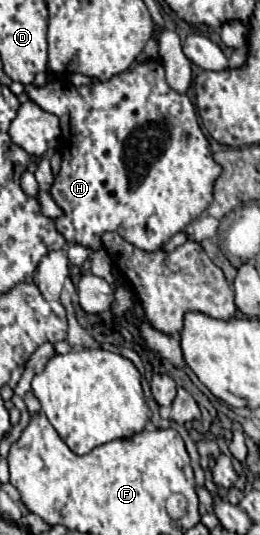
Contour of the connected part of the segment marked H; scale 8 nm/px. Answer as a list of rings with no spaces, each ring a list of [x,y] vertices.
[[[142,62],[126,72],[114,74],[106,82],[86,86],[68,86],[58,78],[48,78],[40,88],[26,84],[24,92],[42,110],[60,118],[62,136],[58,152],[62,156],[62,170],[54,178],[50,194],[64,210],[64,216],[56,220],[56,228],[68,244],[96,248],[104,232],[118,232],[136,248],[156,252],[176,232],[196,220],[212,202],[212,188],[222,166],[212,158],[210,142],[198,126],[188,96],[174,92],[166,84],[162,62]]]

